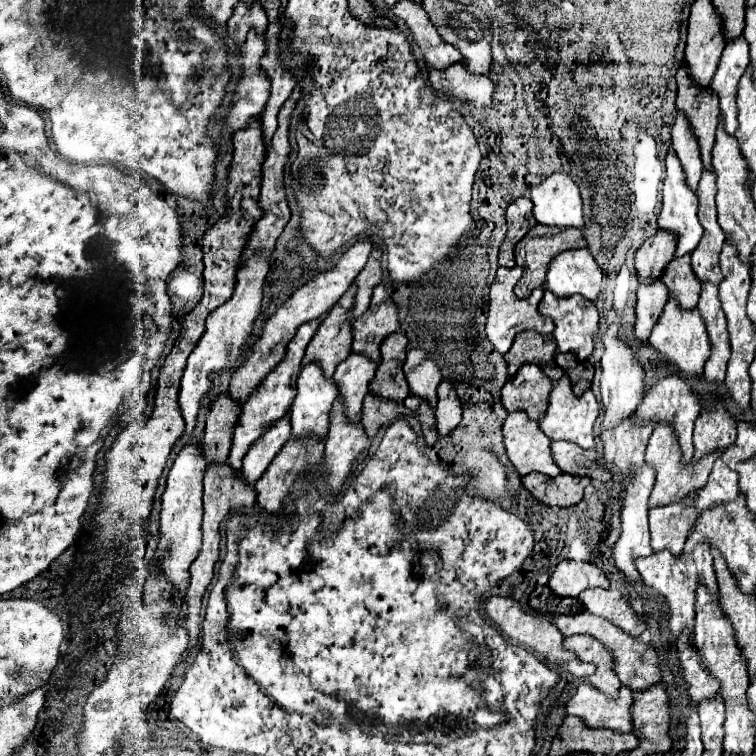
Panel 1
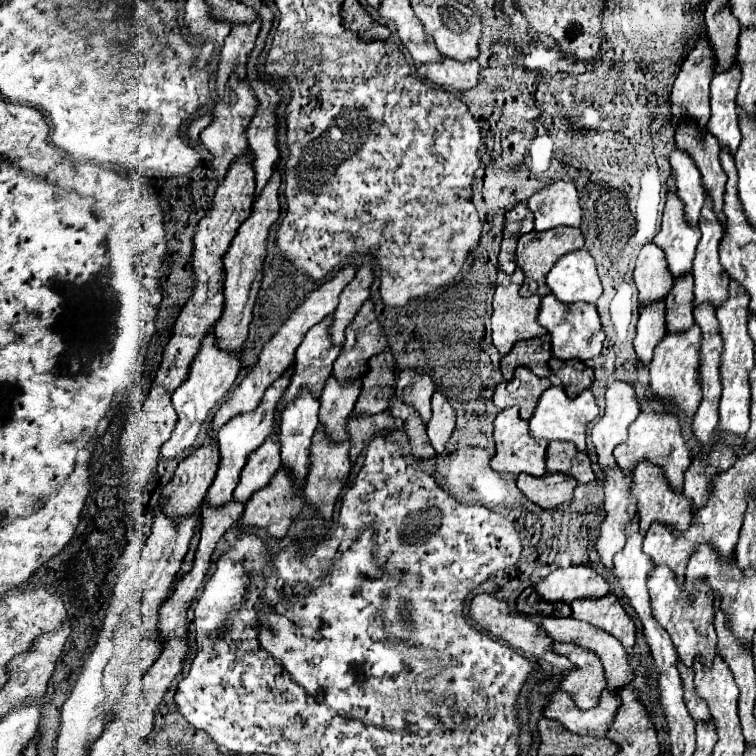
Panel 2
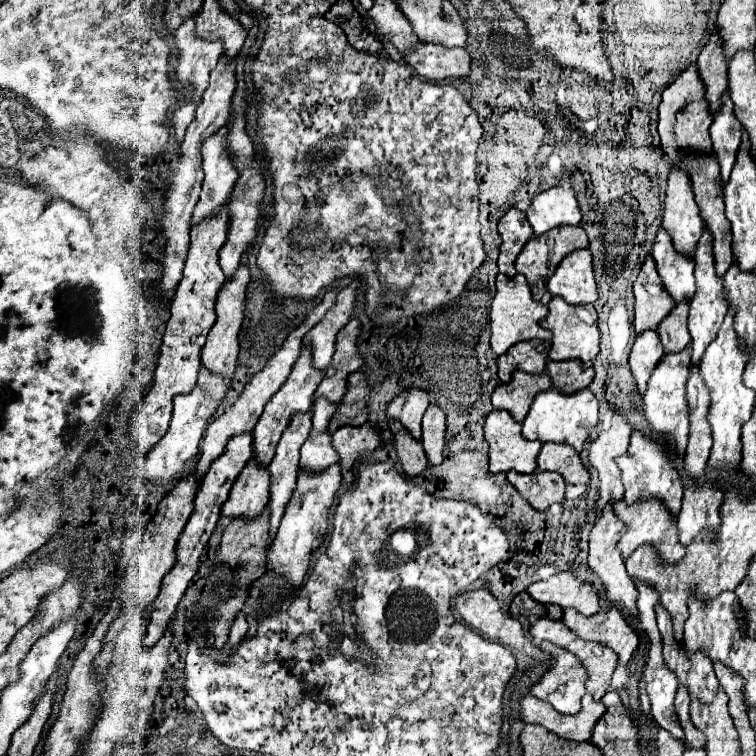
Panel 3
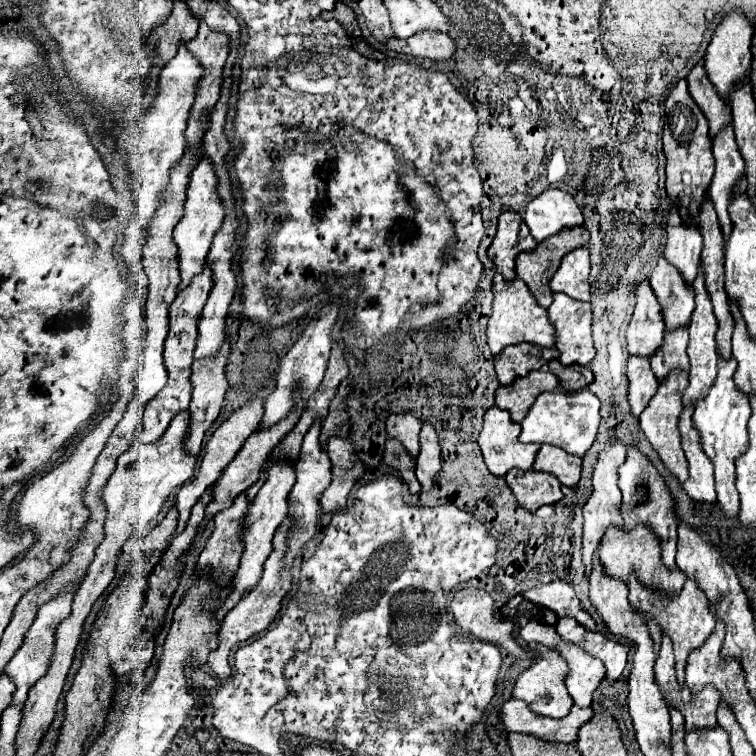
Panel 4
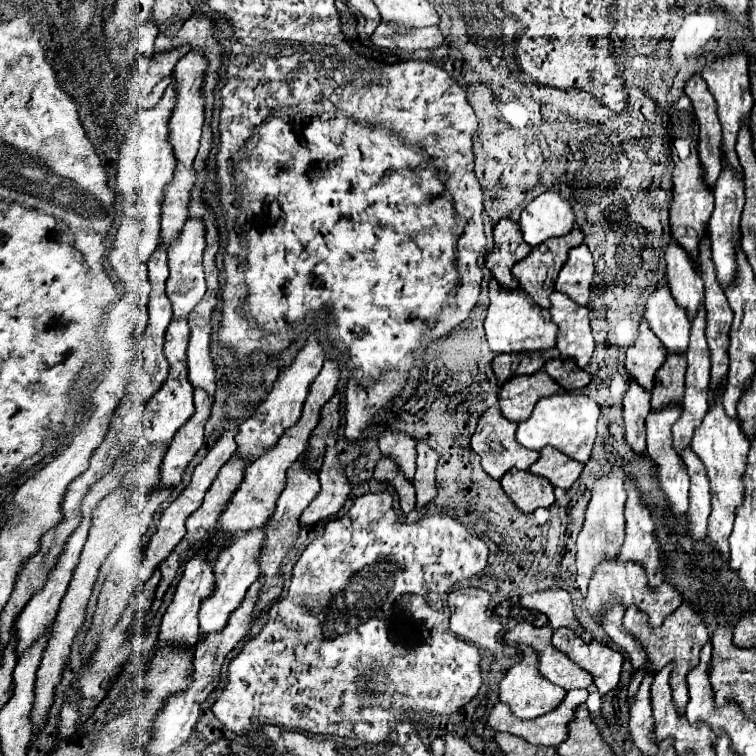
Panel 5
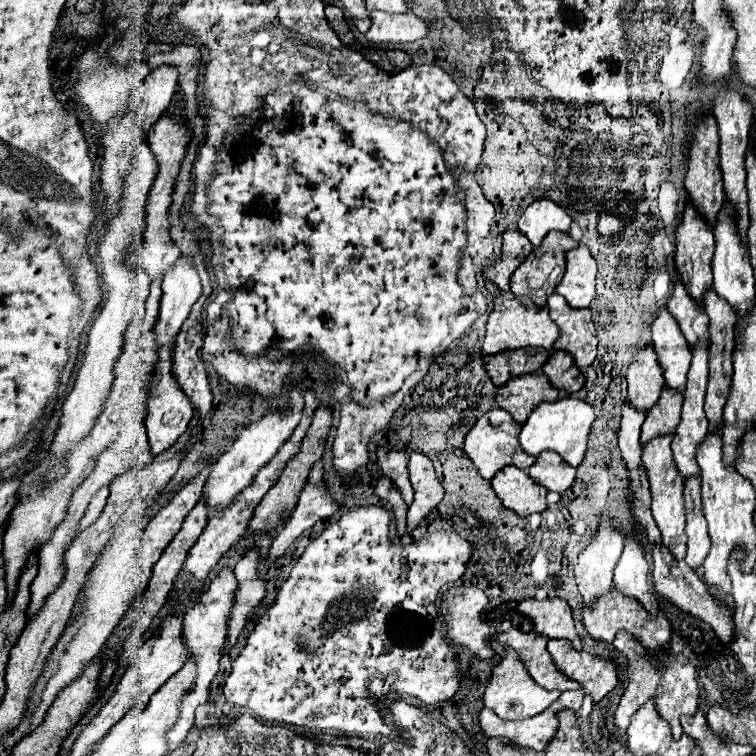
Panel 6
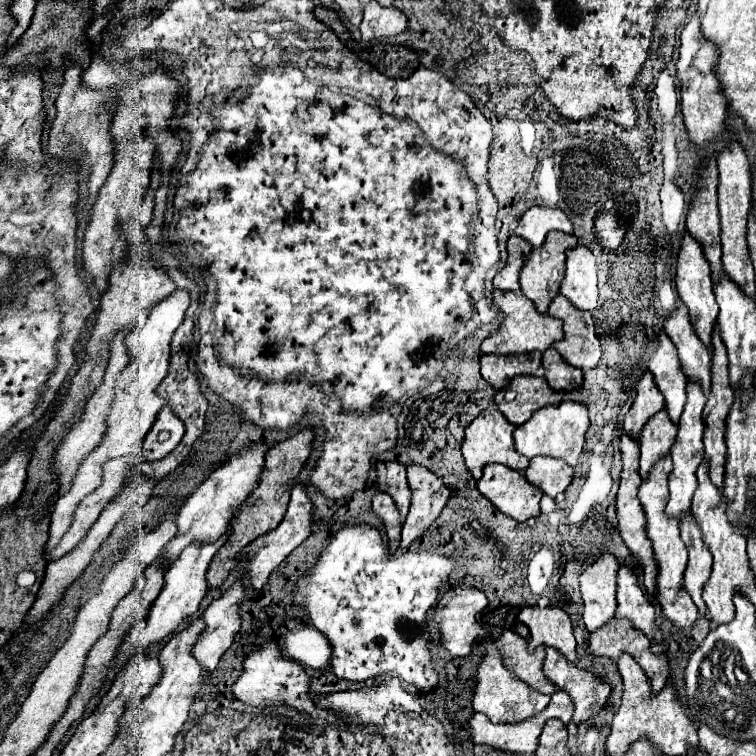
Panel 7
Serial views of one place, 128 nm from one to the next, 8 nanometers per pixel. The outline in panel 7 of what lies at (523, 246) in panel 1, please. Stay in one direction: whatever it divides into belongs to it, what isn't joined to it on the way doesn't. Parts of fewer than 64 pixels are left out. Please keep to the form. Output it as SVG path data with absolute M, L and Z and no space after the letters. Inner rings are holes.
M550 232L540 248L534 248L528 264L520 272L520 288L530 298L540 314L548 314L550 300L558 294L564 278L564 252L574 248L576 236L564 232Z

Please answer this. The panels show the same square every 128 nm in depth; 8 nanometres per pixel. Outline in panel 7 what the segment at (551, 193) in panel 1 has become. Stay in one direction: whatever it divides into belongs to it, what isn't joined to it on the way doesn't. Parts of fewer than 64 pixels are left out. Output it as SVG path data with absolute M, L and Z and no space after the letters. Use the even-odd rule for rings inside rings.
M532 206L518 222L514 234L530 242L534 248L542 246L544 238L548 232L560 230L570 234L572 232L572 222L568 216L558 210L558 208L544 208L544 206Z

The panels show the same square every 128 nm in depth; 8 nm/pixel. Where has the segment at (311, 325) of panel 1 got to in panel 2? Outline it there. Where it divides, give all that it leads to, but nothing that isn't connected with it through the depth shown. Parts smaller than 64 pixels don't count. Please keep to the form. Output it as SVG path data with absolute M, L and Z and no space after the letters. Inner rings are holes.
M292 368L280 376L280 380L276 380L268 392L264 394L260 406L248 414L240 414L236 418L232 418L224 428L220 428L218 432L218 448L220 448L220 464L218 464L218 472L216 472L216 478L214 482L210 484L204 500L208 500L208 504L228 504L228 500L232 500L232 492L238 484L238 478L240 478L240 472L250 456L250 452L254 452L256 448L262 446L262 442L272 434L272 426L274 426L274 410L278 406L278 400L284 392L284 388L288 386L288 376L292 374Z

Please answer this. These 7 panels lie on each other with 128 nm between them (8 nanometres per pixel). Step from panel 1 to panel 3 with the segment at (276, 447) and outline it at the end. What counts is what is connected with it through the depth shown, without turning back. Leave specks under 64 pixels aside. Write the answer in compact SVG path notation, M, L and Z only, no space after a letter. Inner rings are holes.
M252 460L250 464L246 464L238 480L234 482L220 516L224 516L226 520L234 520L236 516L256 520L256 516L260 516L268 504L268 486L270 486L268 470L256 466L256 462Z

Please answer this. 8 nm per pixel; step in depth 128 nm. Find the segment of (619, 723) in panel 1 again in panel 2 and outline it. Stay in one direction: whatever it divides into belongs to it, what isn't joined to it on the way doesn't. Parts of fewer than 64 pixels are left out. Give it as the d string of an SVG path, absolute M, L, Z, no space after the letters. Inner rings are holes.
M604 690L600 694L600 700L590 710L578 710L570 696L564 692L554 692L548 696L548 702L542 710L544 718L556 720L566 730L578 734L578 736L594 736L602 738L606 736L606 730L610 728L614 714L620 706L620 698L614 692Z

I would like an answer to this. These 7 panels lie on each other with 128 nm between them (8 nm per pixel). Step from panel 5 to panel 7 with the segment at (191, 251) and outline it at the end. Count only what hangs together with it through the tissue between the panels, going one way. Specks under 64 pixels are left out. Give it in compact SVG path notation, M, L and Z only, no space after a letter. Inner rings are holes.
M186 290L172 292L172 296L162 300L150 312L148 322L142 328L138 328L136 332L126 336L126 346L128 346L128 352L130 352L130 360L128 360L128 366L118 376L118 382L116 382L116 388L114 388L114 402L112 402L112 406L108 410L108 416L106 416L106 434L104 434L102 442L90 454L86 454L84 460L80 462L78 472L76 472L74 482L72 482L72 488L64 496L58 498L58 502L54 506L54 512L52 512L50 538L46 542L46 550L52 550L60 542L60 538L64 536L64 532L70 526L72 514L74 514L76 506L80 504L80 500L84 496L88 496L90 492L94 492L102 484L102 464L112 460L112 458L138 456L142 452L142 442L144 442L146 434L150 432L152 424L156 422L156 416L158 416L160 408L164 406L164 400L158 398L154 390L168 372L170 340L172 340L172 334L176 332L176 328L184 320L188 300L190 298L188 298Z

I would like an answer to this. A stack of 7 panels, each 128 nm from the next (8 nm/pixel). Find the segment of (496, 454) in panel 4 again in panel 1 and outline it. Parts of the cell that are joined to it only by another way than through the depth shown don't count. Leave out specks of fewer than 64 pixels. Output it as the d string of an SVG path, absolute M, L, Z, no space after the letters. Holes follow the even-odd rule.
M512 412L502 424L502 436L508 460L520 476L540 472L546 476L558 476L560 468L550 456L550 440L538 428L536 420L530 420L524 412Z

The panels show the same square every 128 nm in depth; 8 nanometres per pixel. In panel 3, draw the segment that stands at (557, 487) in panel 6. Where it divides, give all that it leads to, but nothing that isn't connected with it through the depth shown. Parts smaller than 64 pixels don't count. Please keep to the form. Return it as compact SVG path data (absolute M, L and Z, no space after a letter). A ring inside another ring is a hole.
M544 444L538 454L538 468L558 472L568 484L586 484L590 480L588 470L580 462L580 454L568 444Z

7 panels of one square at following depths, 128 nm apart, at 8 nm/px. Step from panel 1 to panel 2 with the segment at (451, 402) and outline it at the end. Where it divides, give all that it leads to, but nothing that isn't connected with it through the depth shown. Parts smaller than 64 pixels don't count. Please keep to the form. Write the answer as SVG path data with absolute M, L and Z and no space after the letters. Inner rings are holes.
M436 392L432 396L432 418L426 424L426 432L428 432L430 444L434 446L436 454L442 454L442 450L454 430L454 422L456 422L454 408L440 392Z

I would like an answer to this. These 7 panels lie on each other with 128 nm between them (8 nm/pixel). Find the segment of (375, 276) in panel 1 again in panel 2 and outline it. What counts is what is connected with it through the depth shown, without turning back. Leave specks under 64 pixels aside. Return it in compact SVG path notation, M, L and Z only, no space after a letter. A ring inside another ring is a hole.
M364 264L356 272L354 280L342 290L340 304L332 316L332 326L330 326L330 340L334 346L340 346L344 342L344 330L352 322L360 306L368 300L370 284L372 284L372 268Z

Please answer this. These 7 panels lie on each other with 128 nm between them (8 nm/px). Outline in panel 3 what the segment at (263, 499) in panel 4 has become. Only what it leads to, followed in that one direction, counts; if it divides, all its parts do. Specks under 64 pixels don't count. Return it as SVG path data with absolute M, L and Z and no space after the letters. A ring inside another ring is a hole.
M304 412L292 418L288 428L284 430L278 446L276 456L270 462L270 500L268 500L268 512L270 512L270 538L268 546L274 540L274 534L278 530L280 518L284 514L284 508L292 496L292 490L296 488L296 474L298 474L298 460L300 460L300 446L308 438L312 428L312 414Z

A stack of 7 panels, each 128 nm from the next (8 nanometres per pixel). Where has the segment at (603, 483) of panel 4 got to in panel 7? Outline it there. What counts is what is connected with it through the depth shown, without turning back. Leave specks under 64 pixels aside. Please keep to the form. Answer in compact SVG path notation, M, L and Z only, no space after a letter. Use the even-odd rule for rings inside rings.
M604 554L588 564L580 576L584 602L582 620L590 634L608 624L616 614L616 572L618 560L612 554Z

